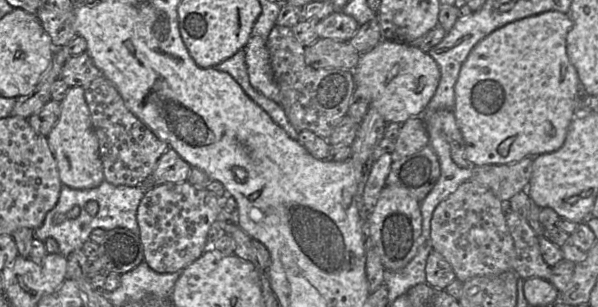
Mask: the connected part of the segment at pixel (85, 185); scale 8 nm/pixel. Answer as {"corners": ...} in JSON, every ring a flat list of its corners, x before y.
{"corners":[[80,86,69,87,61,102,60,118,47,139,56,159,63,185,73,189,85,190,95,188,105,180,100,158,99,139,92,124,84,88]]}

